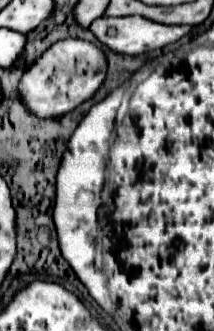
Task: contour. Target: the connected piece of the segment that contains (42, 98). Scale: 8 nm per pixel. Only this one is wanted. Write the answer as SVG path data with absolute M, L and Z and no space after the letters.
M60 40L24 68L18 94L24 108L36 118L58 118L88 100L106 76L106 58L100 48L86 40Z

